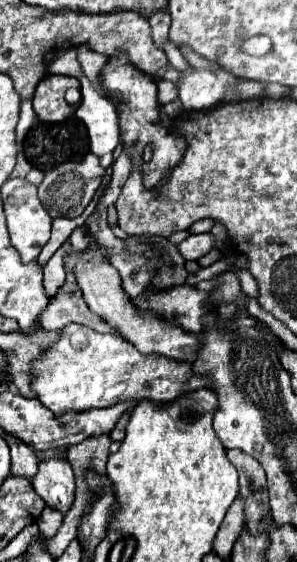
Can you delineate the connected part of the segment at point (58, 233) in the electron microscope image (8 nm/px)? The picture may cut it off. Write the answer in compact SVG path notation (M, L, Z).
M112 166L106 169L106 174L102 179L102 184L100 188L97 190L94 198L92 198L90 204L86 207L85 211L82 213L82 216L78 216L78 218L74 218L74 220L66 220L66 218L56 218L54 222L52 222L52 236L50 236L50 240L48 240L48 244L42 248L42 254L38 256L38 264L40 266L46 266L46 262L52 258L52 254L68 240L68 236L72 234L72 230L74 228L78 228L78 226L82 226L86 222L86 218L88 218L94 211L96 204L98 203L100 196L102 195L102 188L106 186L111 180L112 175Z

